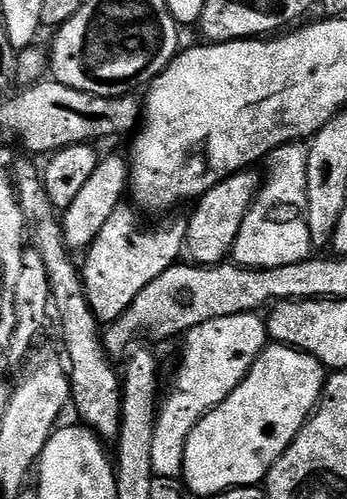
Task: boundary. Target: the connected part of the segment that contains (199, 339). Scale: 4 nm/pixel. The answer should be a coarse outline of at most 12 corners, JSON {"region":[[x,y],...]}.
{"region":[[258,316],[184,336],[152,468],[181,479],[192,428],[246,379],[268,345]]}

